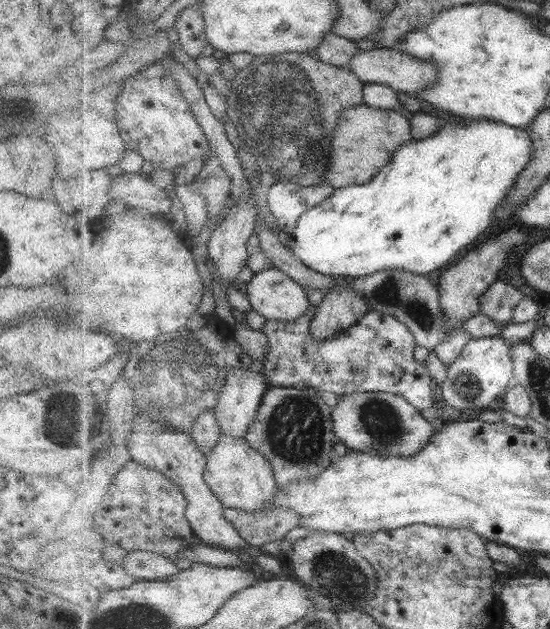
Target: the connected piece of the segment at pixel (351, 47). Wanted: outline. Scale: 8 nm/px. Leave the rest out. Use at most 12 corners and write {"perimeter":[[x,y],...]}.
{"perimeter":[[331,31],[315,53],[323,63],[349,68],[360,49]]}

